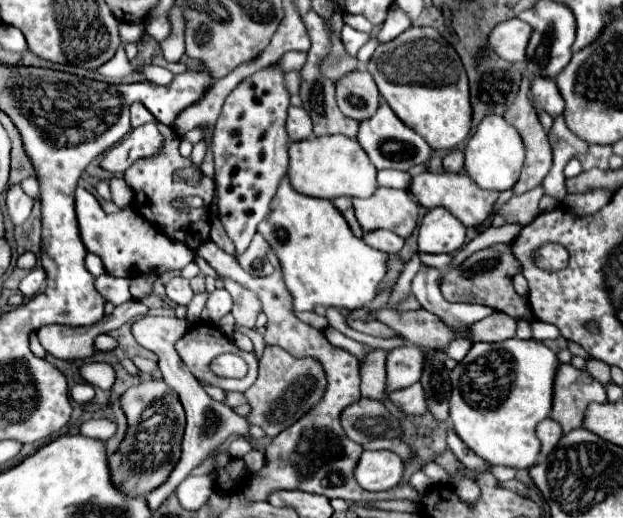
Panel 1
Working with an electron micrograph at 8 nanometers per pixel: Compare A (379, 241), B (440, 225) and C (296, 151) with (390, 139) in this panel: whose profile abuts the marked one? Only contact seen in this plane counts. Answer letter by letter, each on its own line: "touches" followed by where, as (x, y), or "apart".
A: apart
B: apart
C: touches (367, 153)

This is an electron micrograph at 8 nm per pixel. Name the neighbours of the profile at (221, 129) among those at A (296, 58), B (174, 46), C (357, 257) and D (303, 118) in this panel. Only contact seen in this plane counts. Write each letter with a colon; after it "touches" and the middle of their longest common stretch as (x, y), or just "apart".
A: touches (280, 68)
B: apart
C: touches (270, 203)
D: touches (285, 125)

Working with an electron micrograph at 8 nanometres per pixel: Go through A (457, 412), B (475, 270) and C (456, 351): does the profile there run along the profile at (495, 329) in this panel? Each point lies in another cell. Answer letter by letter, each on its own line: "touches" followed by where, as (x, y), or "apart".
A: touches (494, 341)
B: touches (507, 314)
C: touches (467, 337)

